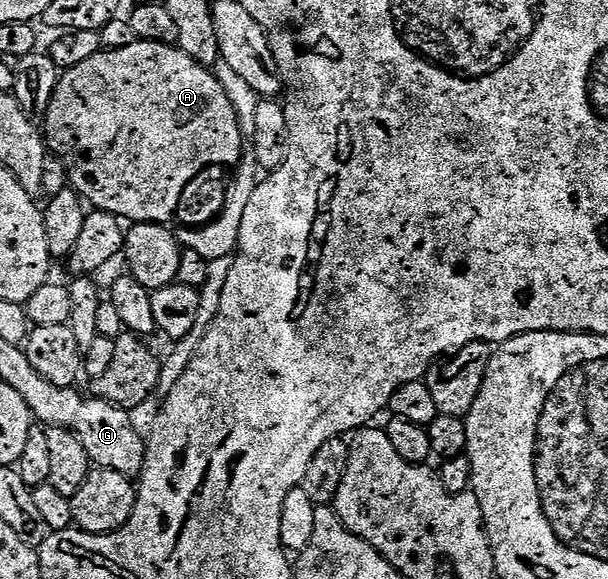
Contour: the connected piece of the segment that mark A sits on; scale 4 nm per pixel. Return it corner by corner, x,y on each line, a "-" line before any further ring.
136,39
127,46
119,49
107,49
100,51
85,59
80,65
75,65
66,70
60,76
57,87
53,91
53,97
47,108
45,118
45,141
50,152
54,156
61,157
69,174
70,188
74,189
88,206
94,207
98,212
111,213
127,223
142,223
154,221
156,223
167,223
174,218
177,211
177,203
181,203
181,191
185,191
185,183
201,171
201,167
210,165
230,166
233,161
230,155
222,153
219,145
232,145
235,151
243,147
243,137
238,117
234,113
233,105
229,96
225,95
221,83
215,78
214,73
208,66
194,61
186,51
176,47
174,44
163,45
159,41
141,41

